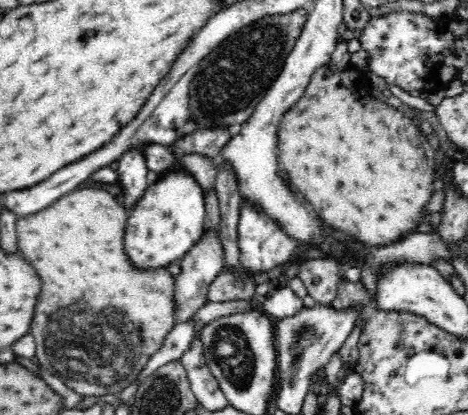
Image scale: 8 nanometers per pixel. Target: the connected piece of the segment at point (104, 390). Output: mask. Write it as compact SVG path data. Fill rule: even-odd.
M87 187L75 190L63 198L59 198L55 204L51 204L49 208L27 216L25 220L17 222L17 234L19 234L19 248L23 252L23 256L33 264L33 268L39 272L41 280L43 280L43 290L41 290L41 298L35 306L35 318L31 322L31 332L35 334L35 343L37 343L36 358L39 359L40 366L48 370L53 376L57 377L68 389L82 395L83 397L101 397L112 394L118 395L120 391L127 388L135 380L145 368L153 354L157 354L167 338L167 334L175 328L177 324L177 308L176 308L176 280L175 276L166 268L137 268L132 264L127 256L124 247L124 230L126 228L128 212L119 204L117 199L107 190ZM73 306L77 308L77 314L61 314L61 310L73 310Z

